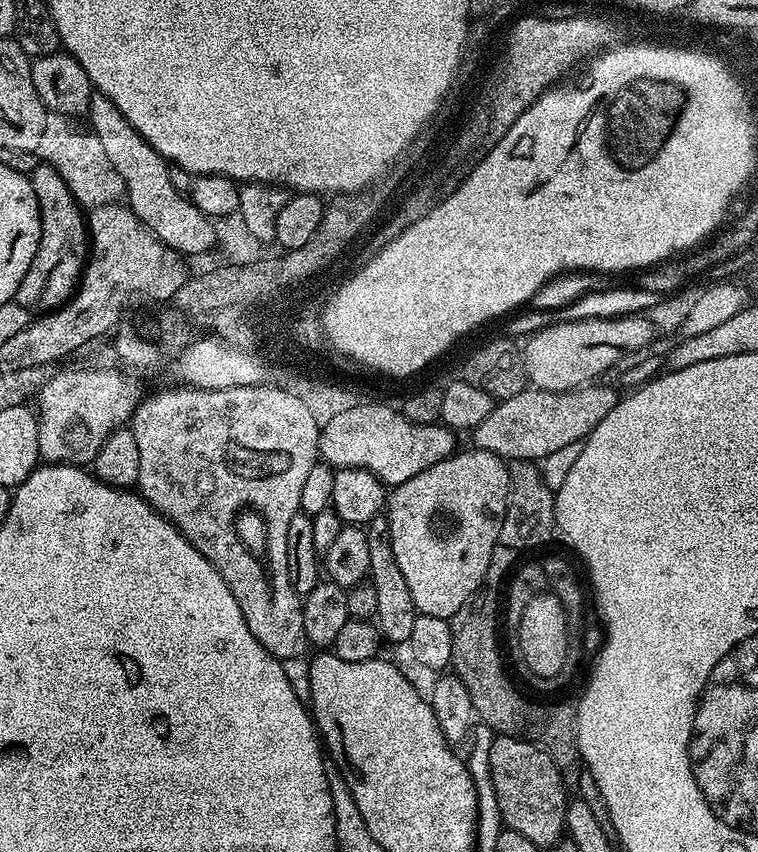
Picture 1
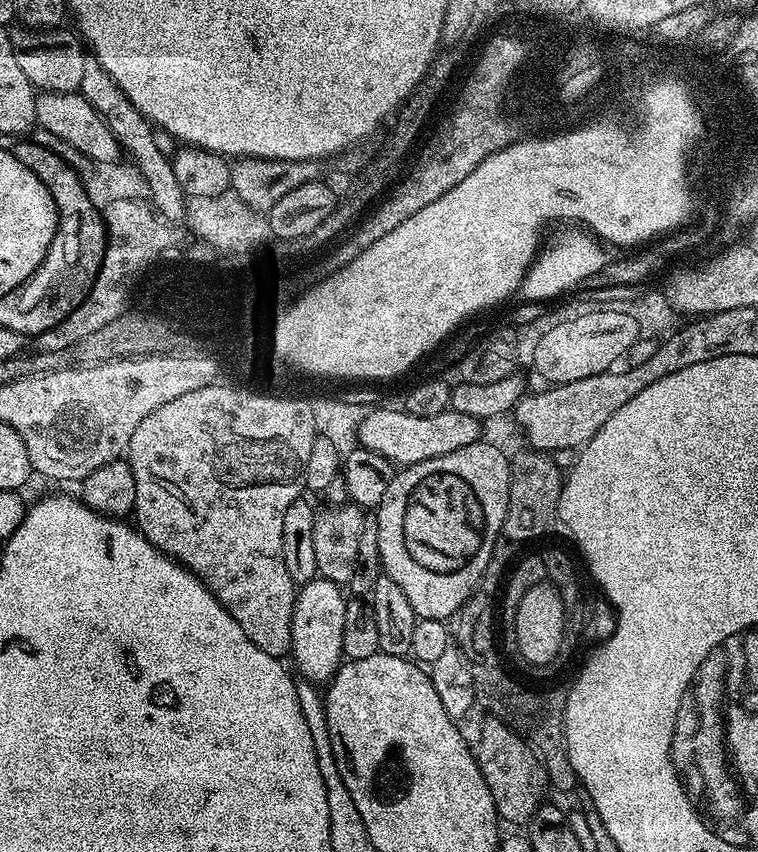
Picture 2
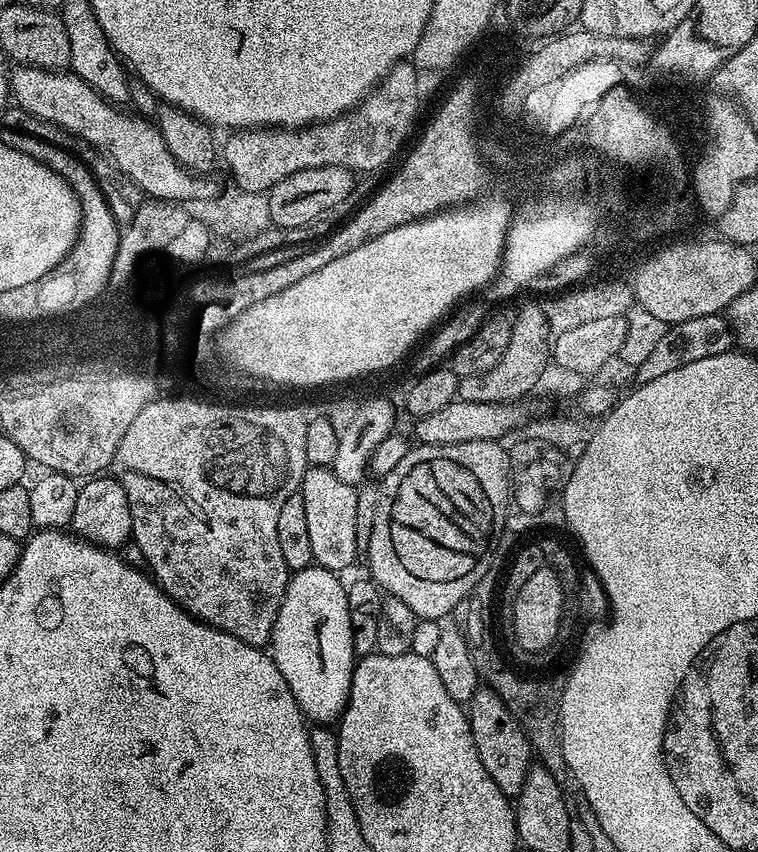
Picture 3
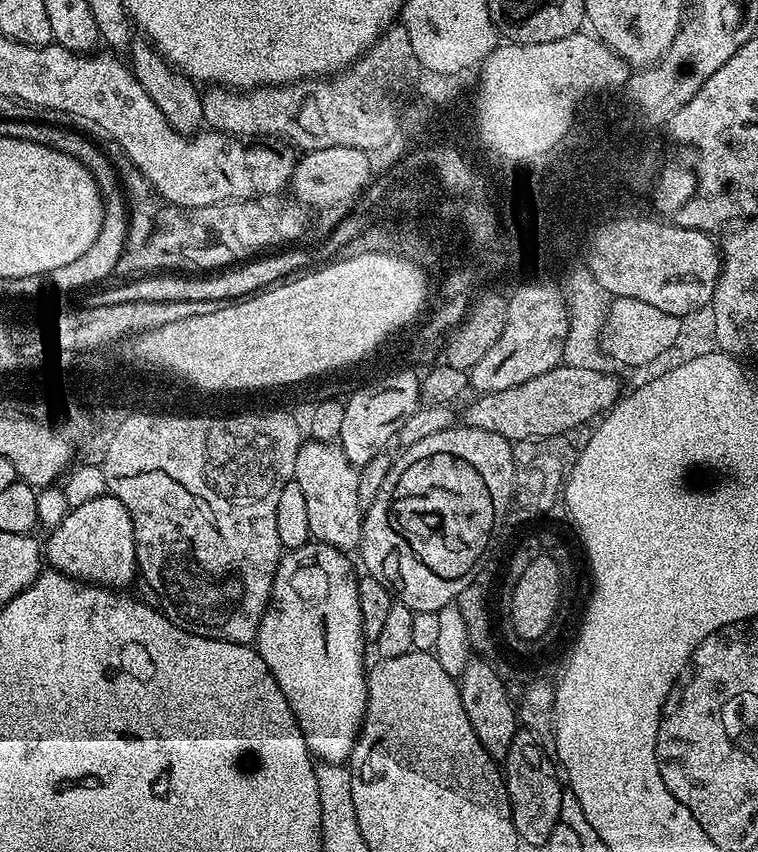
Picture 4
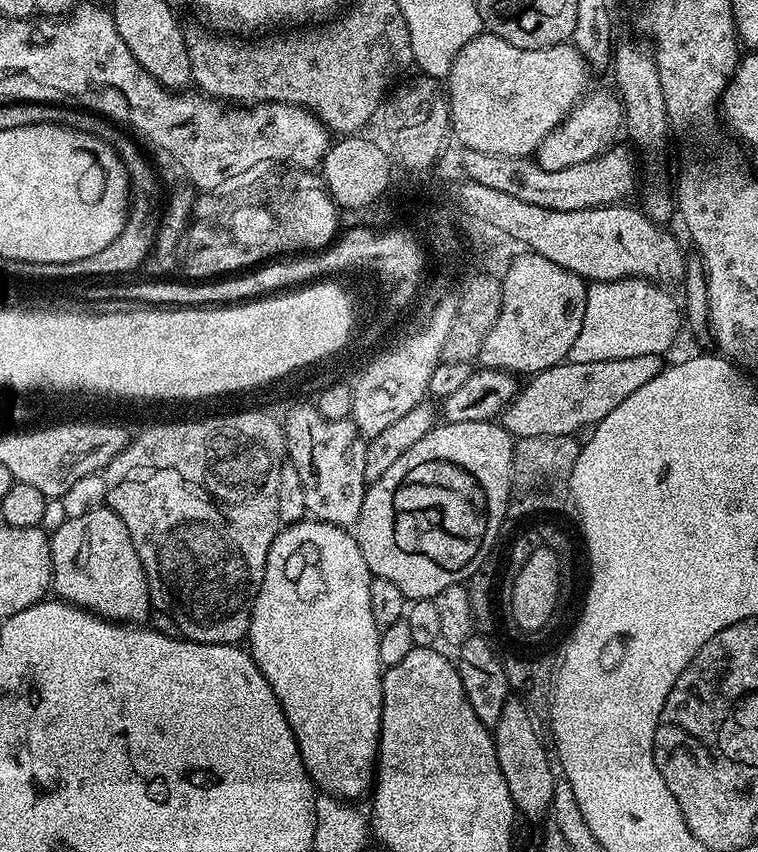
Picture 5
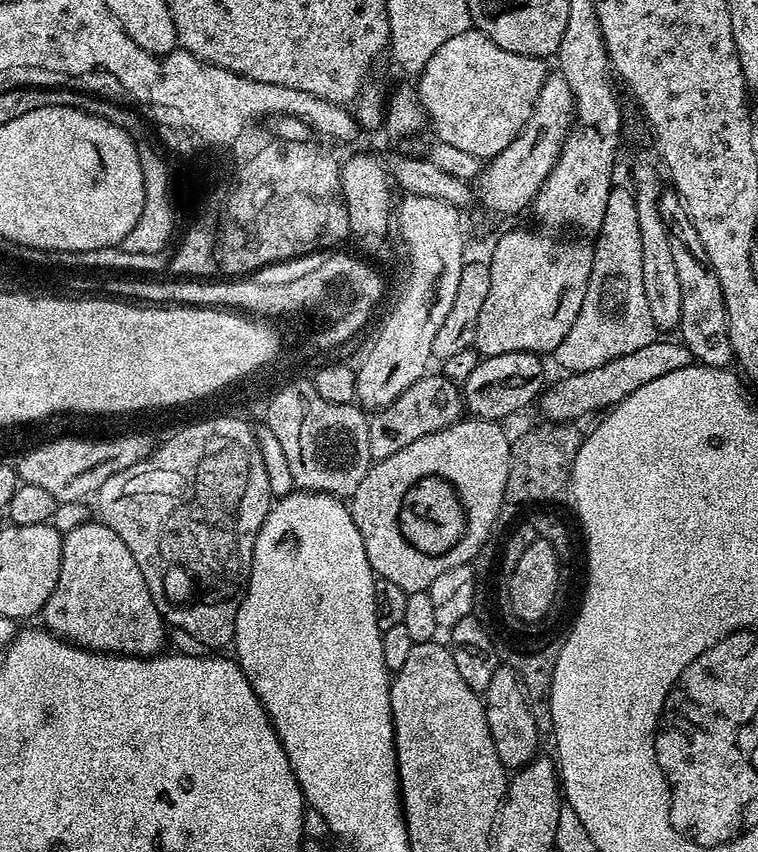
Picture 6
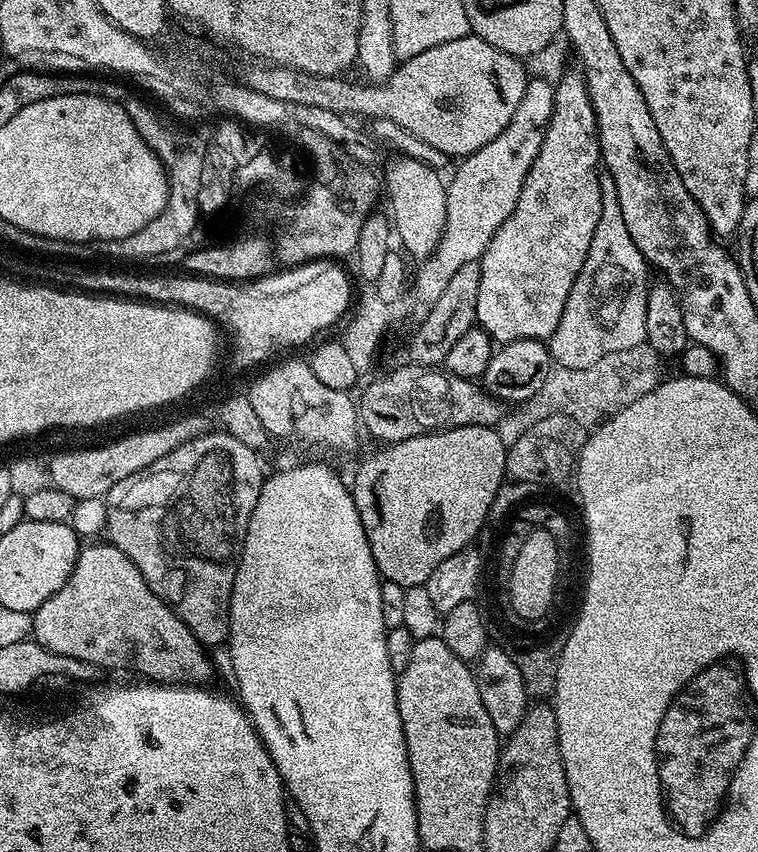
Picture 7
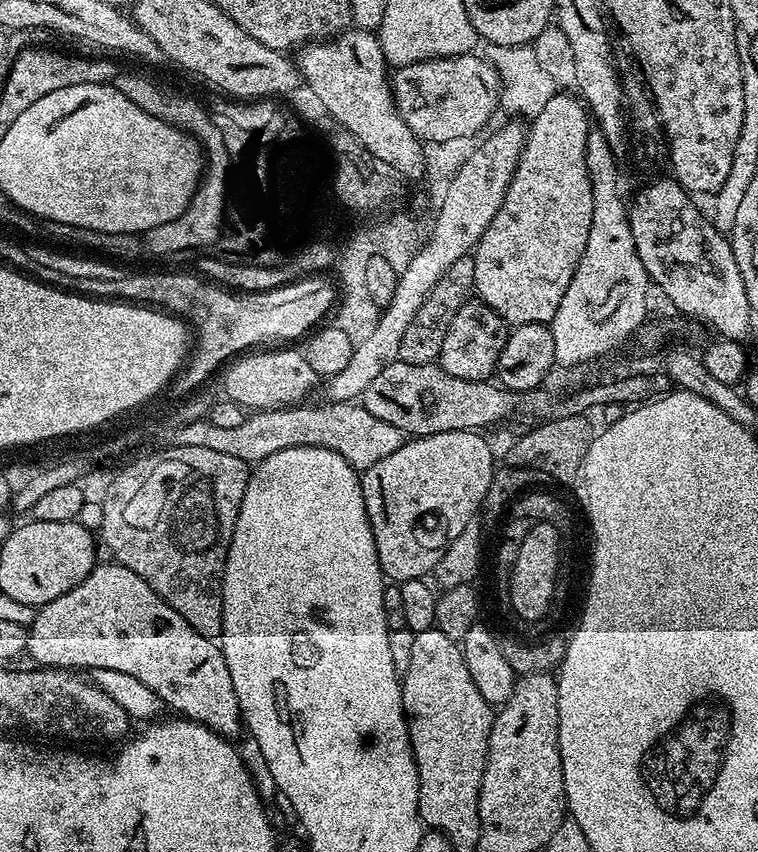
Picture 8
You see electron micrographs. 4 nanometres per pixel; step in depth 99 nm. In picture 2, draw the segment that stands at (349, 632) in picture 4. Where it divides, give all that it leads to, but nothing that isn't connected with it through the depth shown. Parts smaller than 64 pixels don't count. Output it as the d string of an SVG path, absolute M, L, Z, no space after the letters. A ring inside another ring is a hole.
M317 578L309 584L303 585L297 591L296 605L292 615L292 646L290 656L291 659L296 659L296 664L300 667L299 675L303 679L313 682L327 682L331 680L333 673L340 667L344 655L342 650L342 618L346 618L346 596L342 591L341 585L334 583L332 580Z

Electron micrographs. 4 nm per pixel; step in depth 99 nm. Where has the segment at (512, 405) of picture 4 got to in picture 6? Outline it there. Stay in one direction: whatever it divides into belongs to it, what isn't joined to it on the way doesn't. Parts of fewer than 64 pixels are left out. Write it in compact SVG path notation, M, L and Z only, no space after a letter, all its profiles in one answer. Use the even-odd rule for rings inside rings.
M657 338L634 353L614 357L597 369L565 375L565 380L558 381L553 388L552 385L545 387L538 400L543 419L548 422L579 421L579 416L588 416L599 408L608 410L620 404L627 396L634 394L634 390L646 386L646 382L654 382L654 378L663 378L665 374L674 374L674 370L688 368L694 363L690 350L684 343L673 340Z

